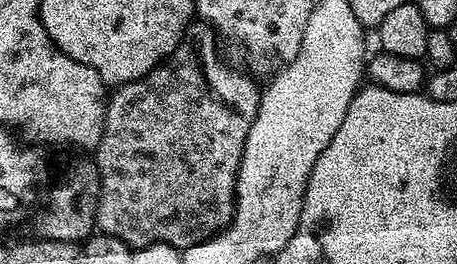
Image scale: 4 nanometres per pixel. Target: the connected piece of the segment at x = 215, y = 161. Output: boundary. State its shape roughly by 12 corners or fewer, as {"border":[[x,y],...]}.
{"border":[[209,26],[109,95],[96,226],[185,248],[233,218],[260,86]]}

